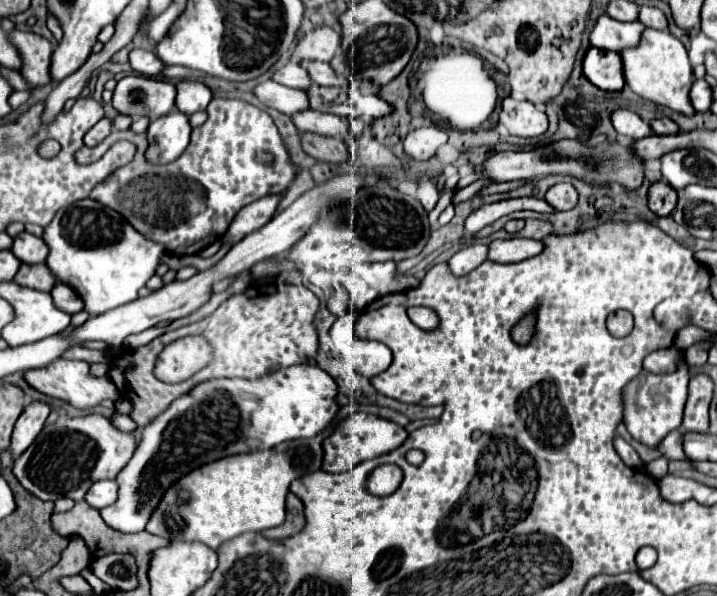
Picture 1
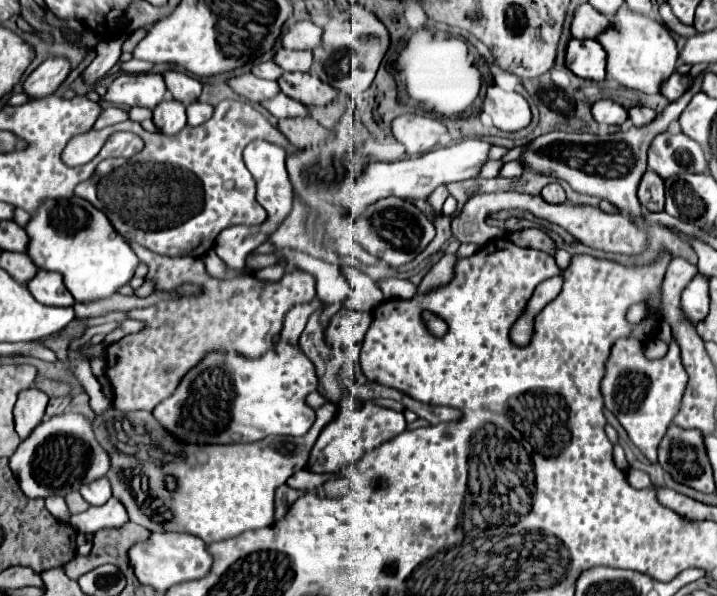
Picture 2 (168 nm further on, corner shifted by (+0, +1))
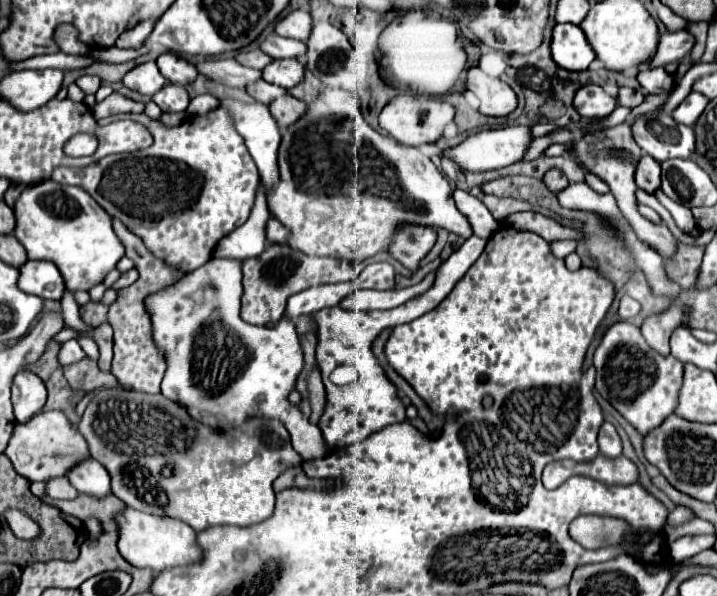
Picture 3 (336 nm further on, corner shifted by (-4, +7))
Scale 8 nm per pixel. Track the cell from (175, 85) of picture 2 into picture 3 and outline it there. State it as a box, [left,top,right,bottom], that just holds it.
[156,52,198,86]

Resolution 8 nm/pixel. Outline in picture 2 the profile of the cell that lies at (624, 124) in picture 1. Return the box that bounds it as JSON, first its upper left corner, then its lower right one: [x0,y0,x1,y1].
[590,98,628,126]

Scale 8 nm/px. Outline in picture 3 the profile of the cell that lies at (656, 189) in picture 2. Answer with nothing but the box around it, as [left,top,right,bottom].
[636,156,660,194]

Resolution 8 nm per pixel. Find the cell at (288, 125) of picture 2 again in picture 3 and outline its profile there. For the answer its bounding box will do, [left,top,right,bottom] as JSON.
[270,94,308,130]

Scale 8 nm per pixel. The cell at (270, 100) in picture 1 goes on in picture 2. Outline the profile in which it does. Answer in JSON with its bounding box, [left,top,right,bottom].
[226,74,280,102]

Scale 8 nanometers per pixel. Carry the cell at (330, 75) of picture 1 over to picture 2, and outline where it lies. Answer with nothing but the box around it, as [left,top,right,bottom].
[274,50,312,72]

